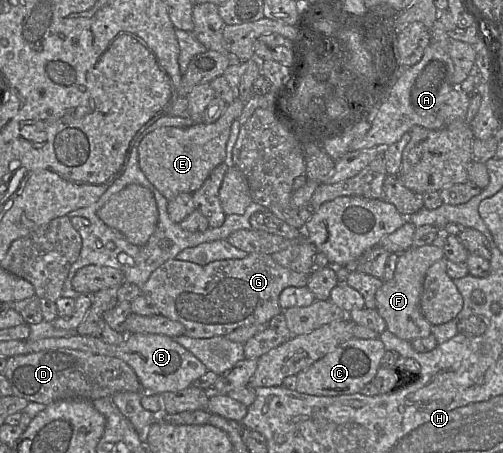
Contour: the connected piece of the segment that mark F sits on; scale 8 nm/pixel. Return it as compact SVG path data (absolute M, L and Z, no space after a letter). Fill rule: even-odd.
M433 244L422 247L411 247L399 254L394 276L385 281L376 292L376 310L384 319L387 329L395 336L412 341L427 337L432 333L432 325L425 319L420 310L420 297L428 269L444 256L443 248Z

